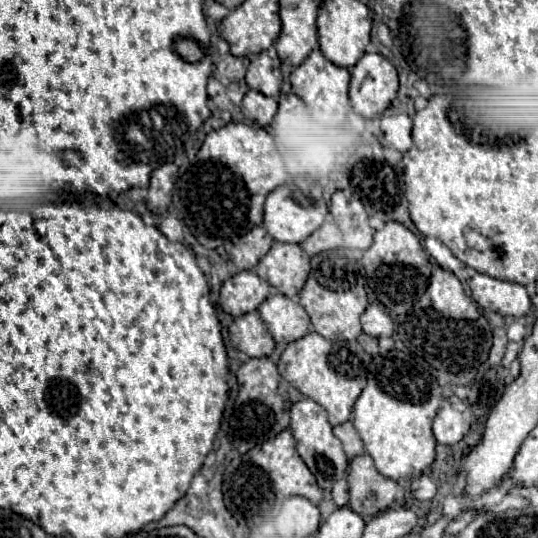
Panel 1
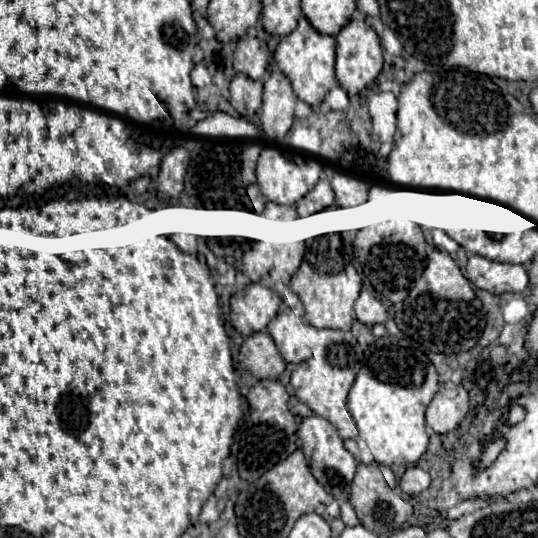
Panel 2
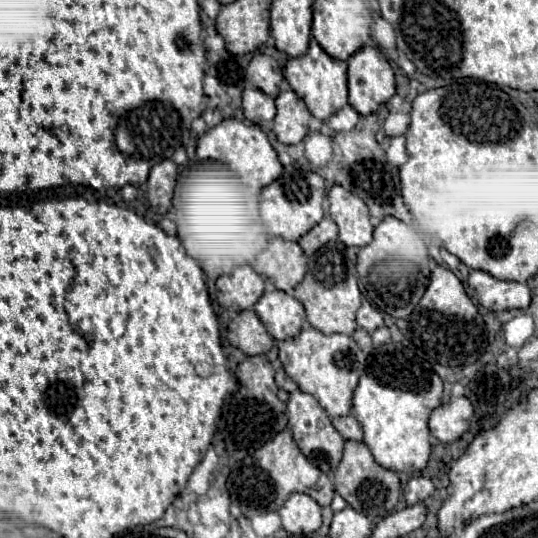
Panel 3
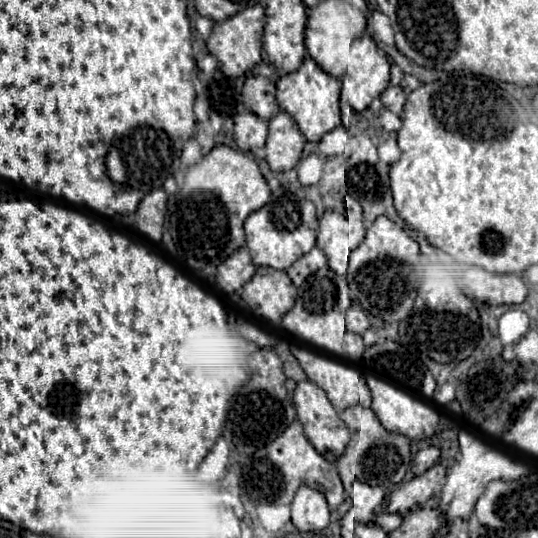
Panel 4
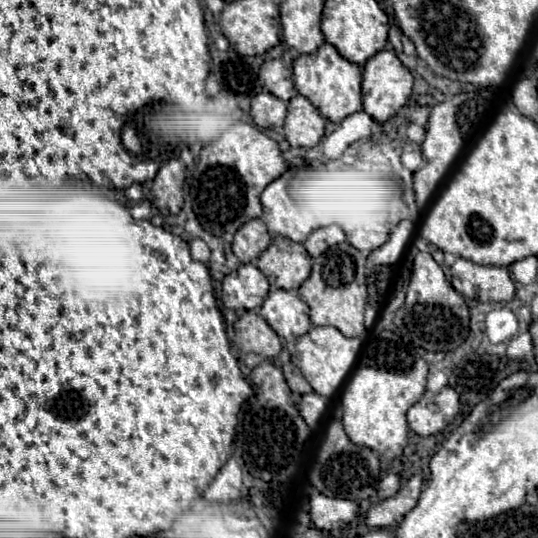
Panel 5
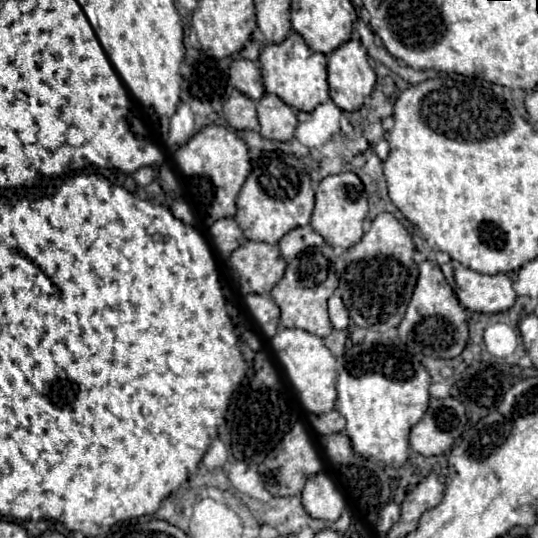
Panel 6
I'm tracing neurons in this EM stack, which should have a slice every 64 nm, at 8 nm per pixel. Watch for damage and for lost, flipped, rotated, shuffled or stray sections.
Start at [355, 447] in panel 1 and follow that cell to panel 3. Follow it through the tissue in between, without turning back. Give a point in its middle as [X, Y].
[349, 427]

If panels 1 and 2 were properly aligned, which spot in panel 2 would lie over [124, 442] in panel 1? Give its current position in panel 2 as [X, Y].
[135, 466]

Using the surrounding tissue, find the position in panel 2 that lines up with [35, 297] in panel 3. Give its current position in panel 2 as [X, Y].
[47, 307]

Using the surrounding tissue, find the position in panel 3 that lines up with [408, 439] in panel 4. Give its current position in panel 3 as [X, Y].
[398, 470]

